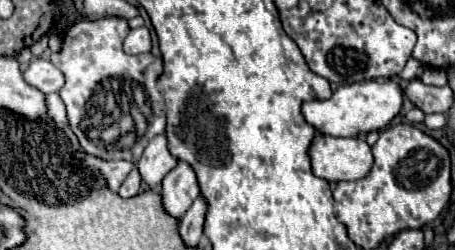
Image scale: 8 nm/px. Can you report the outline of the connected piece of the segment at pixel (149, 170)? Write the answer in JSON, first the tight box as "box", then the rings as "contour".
{"box":[137,134,177,188],"contour":[[[163,134],[161,136],[155,136],[147,144],[143,156],[137,162],[137,168],[139,168],[139,174],[141,174],[143,182],[147,182],[151,188],[157,186],[157,184],[161,184],[163,176],[171,168],[175,168],[175,166],[177,166],[177,160],[169,154],[167,140],[165,140]]]}

